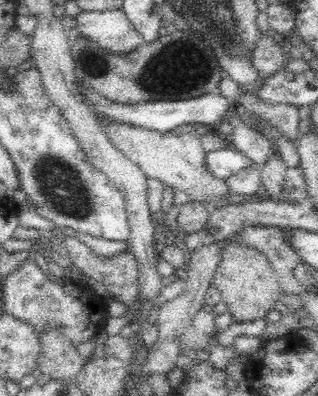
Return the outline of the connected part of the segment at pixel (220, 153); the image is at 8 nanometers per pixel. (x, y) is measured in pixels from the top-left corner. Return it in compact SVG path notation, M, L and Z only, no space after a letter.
M229 146L224 149L207 151L206 155L204 155L204 164L206 164L208 174L225 180L230 175L234 175L236 172L244 169L244 167L252 165L252 162L244 153L238 151L233 146Z

